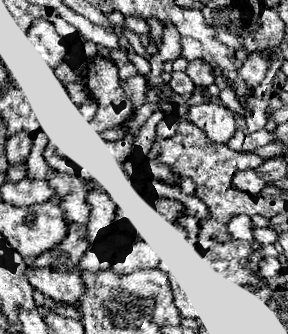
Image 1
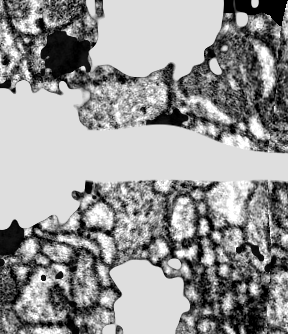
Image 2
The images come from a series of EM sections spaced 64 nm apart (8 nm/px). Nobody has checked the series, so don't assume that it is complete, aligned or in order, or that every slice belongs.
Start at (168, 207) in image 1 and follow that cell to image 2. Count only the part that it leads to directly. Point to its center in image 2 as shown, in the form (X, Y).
(84, 290)

